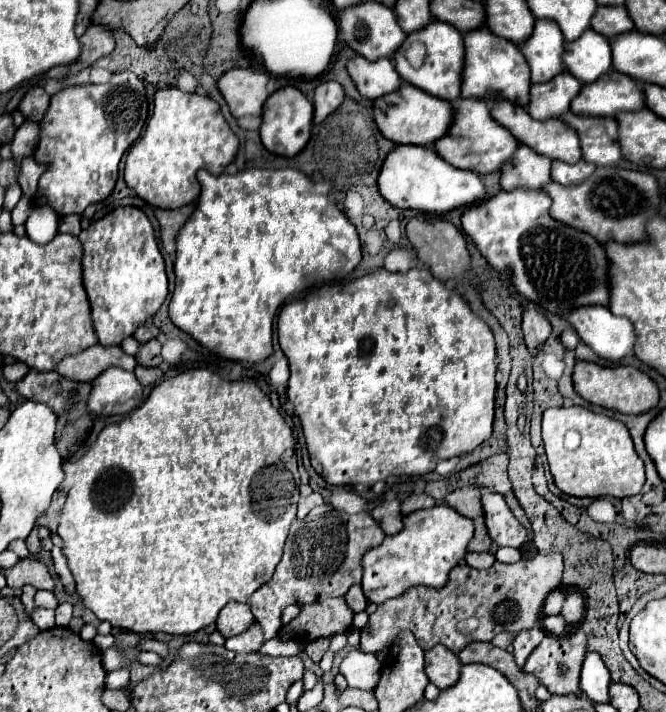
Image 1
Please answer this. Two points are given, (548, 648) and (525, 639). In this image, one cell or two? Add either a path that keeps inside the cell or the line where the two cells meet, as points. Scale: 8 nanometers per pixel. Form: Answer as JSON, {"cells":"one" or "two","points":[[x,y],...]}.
{"cells":"two","points":[[523,669],[530,652],[544,640],[544,636],[547,633]]}

